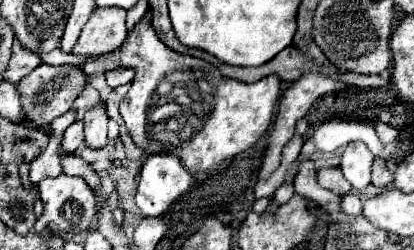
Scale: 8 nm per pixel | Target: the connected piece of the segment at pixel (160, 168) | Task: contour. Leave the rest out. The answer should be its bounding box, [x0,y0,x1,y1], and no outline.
[136,155,192,217]

